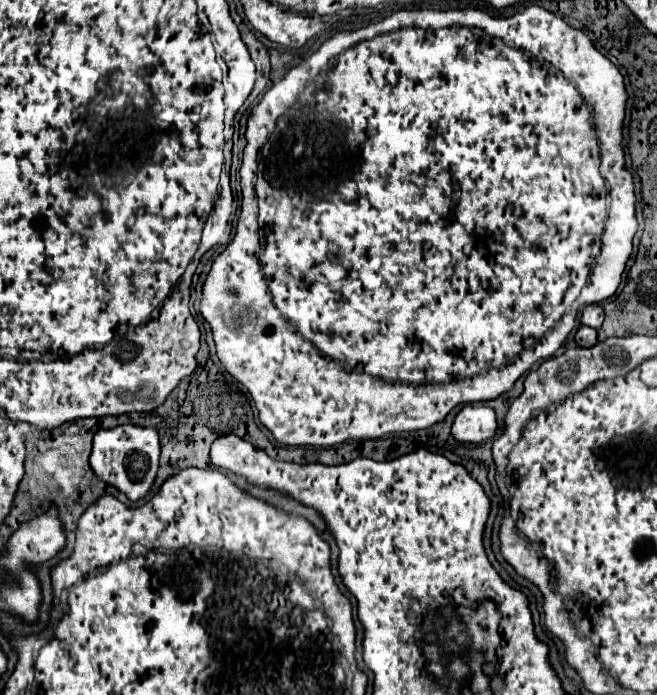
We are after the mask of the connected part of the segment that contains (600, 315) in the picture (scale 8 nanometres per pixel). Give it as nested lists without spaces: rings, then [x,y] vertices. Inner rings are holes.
[[[600,304],[586,306],[584,312],[582,312],[580,322],[582,322],[584,326],[590,326],[590,328],[598,330],[598,328],[602,326],[602,322],[604,322],[604,310],[602,310],[602,306],[600,306]]]

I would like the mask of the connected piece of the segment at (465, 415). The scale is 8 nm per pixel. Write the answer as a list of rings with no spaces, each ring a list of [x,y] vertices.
[[[464,406],[452,424],[452,436],[460,442],[486,442],[498,432],[496,412],[488,406]]]

